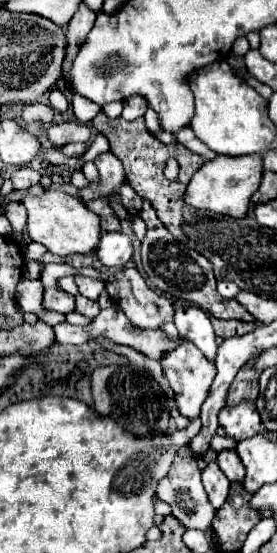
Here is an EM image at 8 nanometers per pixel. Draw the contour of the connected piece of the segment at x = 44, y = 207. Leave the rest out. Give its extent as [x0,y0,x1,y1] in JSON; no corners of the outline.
[20,188,100,256]

